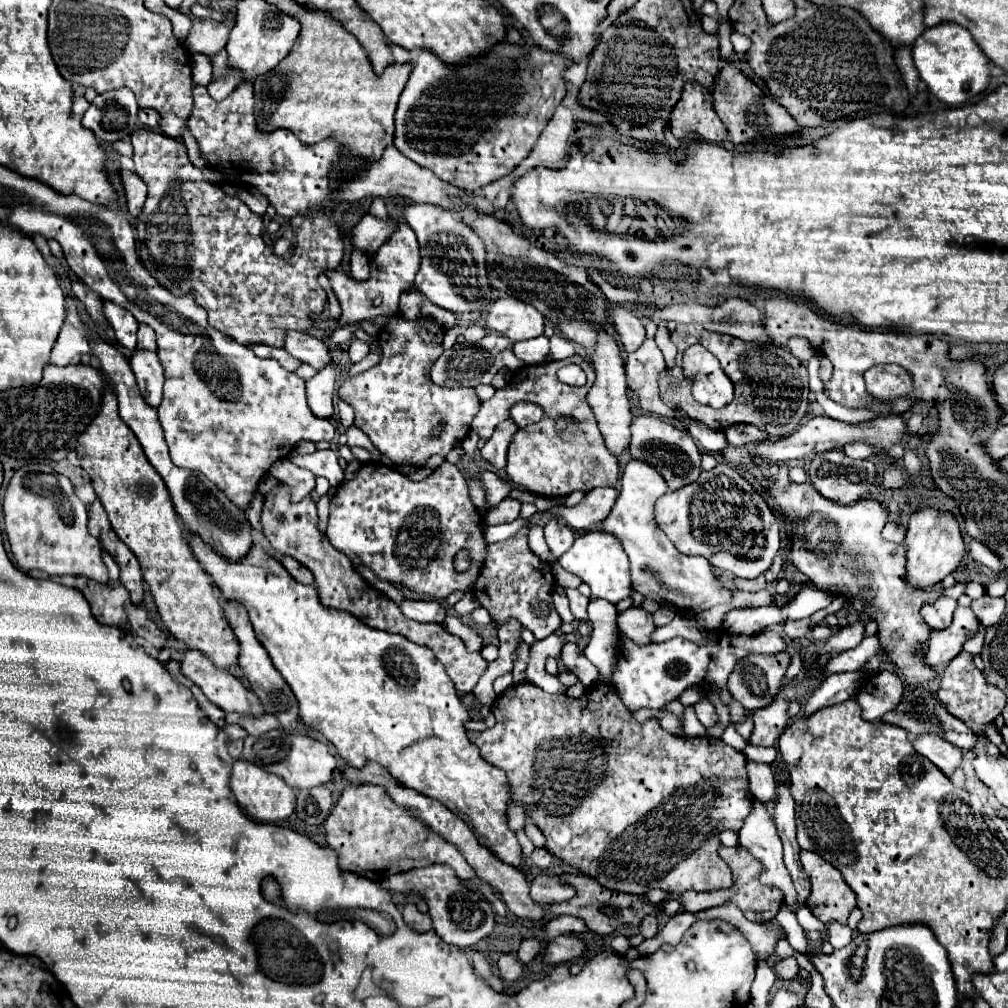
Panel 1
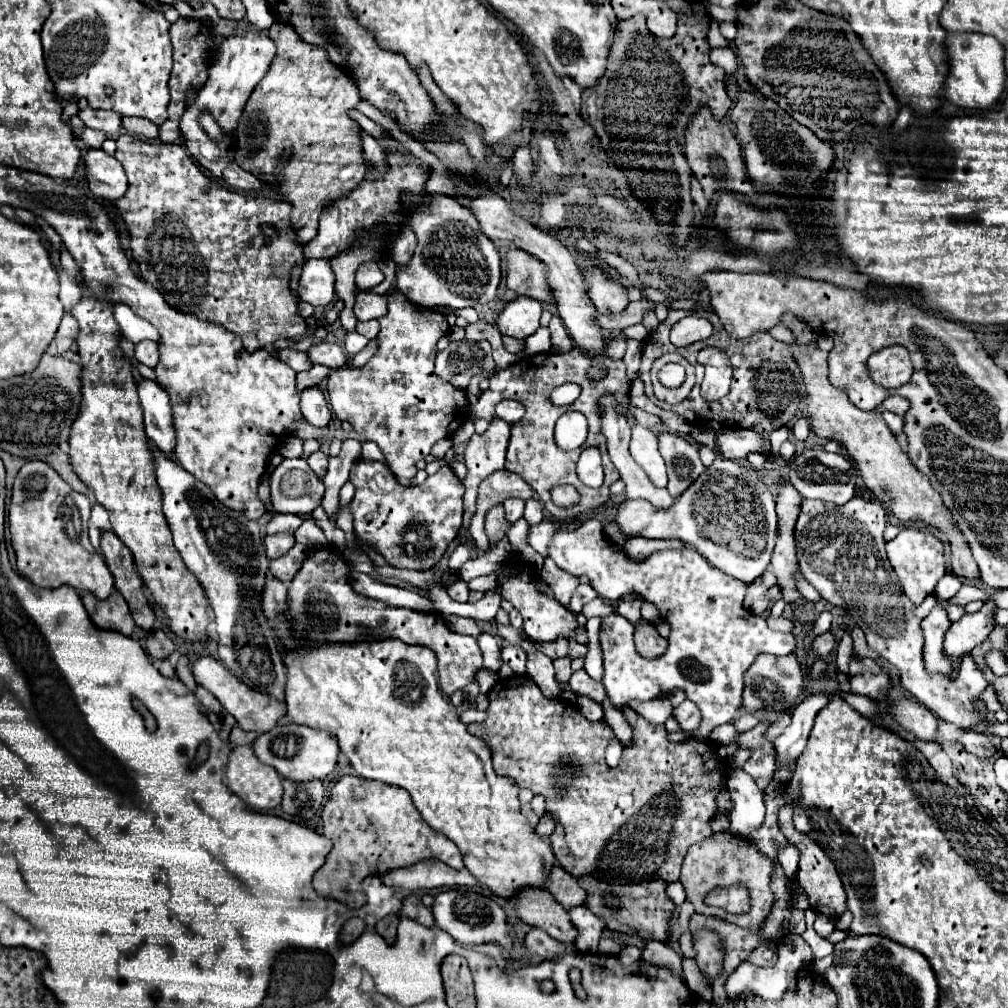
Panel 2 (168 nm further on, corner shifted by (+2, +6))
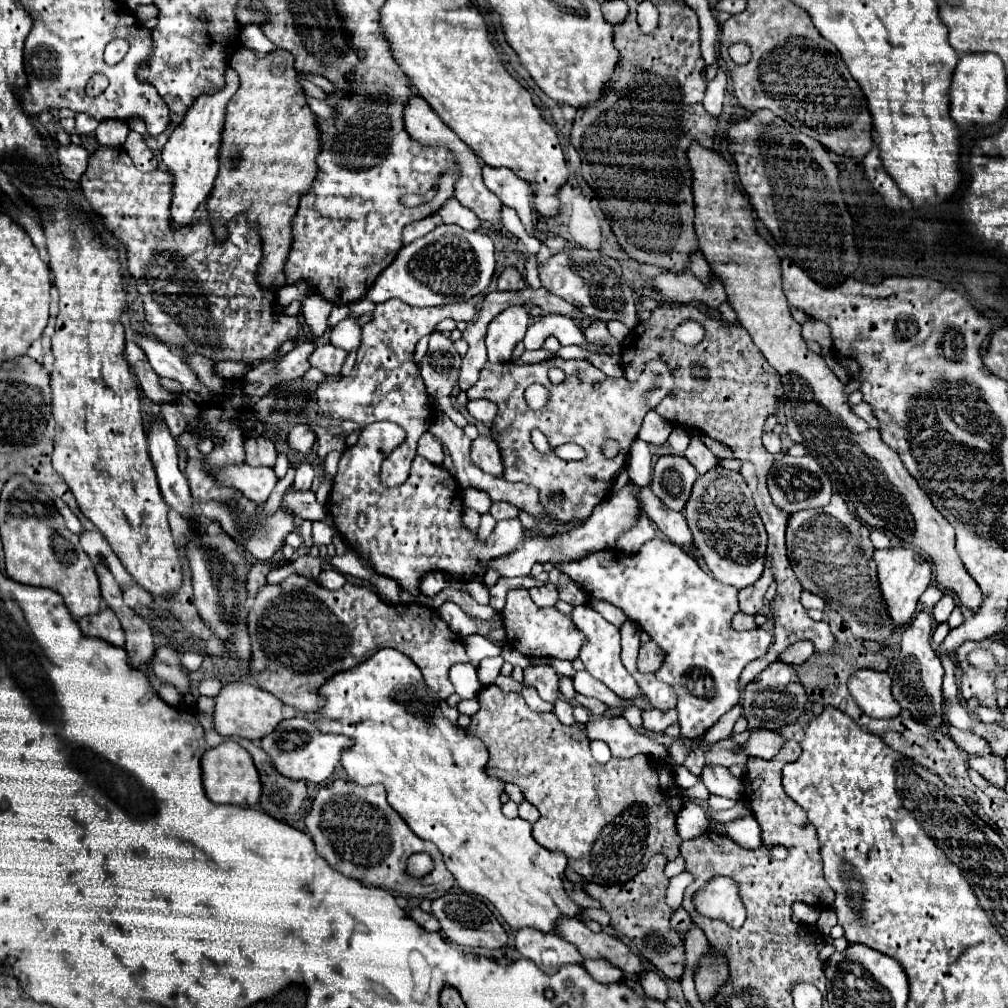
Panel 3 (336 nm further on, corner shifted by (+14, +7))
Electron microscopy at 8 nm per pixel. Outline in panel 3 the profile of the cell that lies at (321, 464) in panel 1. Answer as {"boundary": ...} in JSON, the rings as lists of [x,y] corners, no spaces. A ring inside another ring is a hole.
{"boundary":[[[300,463],[296,469],[296,479],[294,479],[294,487],[312,487],[314,481],[314,469],[310,463]]]}

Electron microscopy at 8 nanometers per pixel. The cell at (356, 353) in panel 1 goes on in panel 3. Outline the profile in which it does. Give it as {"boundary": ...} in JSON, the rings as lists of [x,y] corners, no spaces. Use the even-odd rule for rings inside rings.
{"boundary":[[[348,315],[330,331],[330,343],[344,351],[354,351],[360,345],[360,325],[358,319]]]}

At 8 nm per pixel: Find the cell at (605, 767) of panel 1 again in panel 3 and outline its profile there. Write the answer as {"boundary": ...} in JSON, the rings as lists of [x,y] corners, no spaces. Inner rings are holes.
{"boundary":[[[486,685],[486,687],[482,687],[480,693],[478,693],[478,703],[480,703],[480,709],[478,709],[476,715],[472,715],[472,723],[466,727],[466,733],[476,735],[476,737],[480,737],[484,741],[484,745],[486,745],[486,749],[490,753],[490,761],[486,765],[488,775],[498,777],[498,779],[504,779],[506,783],[516,783],[522,789],[526,801],[532,803],[540,811],[540,819],[534,823],[532,835],[534,835],[534,839],[542,847],[546,847],[550,851],[560,851],[560,853],[564,853],[568,857],[568,865],[566,865],[566,871],[564,871],[564,875],[566,875],[568,881],[572,881],[572,883],[620,885],[620,883],[630,881],[634,875],[638,875],[648,865],[648,861],[650,861],[652,855],[662,853],[662,855],[666,855],[668,861],[672,861],[678,855],[678,847],[682,843],[682,837],[676,831],[676,817],[678,817],[678,813],[680,813],[680,809],[684,805],[684,797],[680,795],[680,789],[676,787],[672,769],[668,769],[662,761],[654,761],[648,755],[642,755],[640,753],[640,755],[634,755],[630,759],[610,759],[606,765],[600,765],[588,753],[588,739],[586,739],[586,731],[584,731],[582,723],[574,723],[574,725],[568,725],[566,727],[566,725],[562,725],[558,721],[558,717],[554,713],[536,713],[536,711],[532,711],[524,703],[524,697],[520,693],[514,693],[514,691],[504,693],[498,685]]]}

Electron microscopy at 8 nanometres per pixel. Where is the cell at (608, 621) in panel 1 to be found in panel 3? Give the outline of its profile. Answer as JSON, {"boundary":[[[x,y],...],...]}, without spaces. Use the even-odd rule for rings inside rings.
{"boundary":[[[576,585],[566,587],[564,591],[560,591],[560,599],[570,603],[570,605],[586,605],[588,603],[588,593]]]}

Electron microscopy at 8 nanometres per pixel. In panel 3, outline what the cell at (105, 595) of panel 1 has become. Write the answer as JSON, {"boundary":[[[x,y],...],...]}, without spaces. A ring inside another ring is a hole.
{"boundary":[[[102,607],[98,613],[78,619],[78,627],[88,637],[106,639],[108,643],[118,645],[118,647],[124,645],[124,631],[114,611],[110,611],[110,607]]]}

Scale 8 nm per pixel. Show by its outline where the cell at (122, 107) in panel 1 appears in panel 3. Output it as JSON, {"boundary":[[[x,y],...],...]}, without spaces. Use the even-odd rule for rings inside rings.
{"boundary":[[[78,113],[76,115],[76,133],[78,135],[92,135],[98,127],[98,121],[96,119],[90,119],[90,115],[82,115]]]}

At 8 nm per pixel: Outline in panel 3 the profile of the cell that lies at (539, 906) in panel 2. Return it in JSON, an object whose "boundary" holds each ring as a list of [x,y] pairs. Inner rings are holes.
{"boundary":[[[562,917],[554,927],[554,933],[576,945],[584,959],[608,959],[626,973],[640,973],[642,965],[636,953],[630,951],[620,939],[606,933],[592,933],[580,919]]]}

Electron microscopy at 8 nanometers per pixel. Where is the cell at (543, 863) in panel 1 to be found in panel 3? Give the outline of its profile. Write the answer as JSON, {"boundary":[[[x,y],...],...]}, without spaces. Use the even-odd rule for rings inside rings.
{"boundary":[[[524,801],[524,803],[520,803],[520,817],[530,821],[530,823],[536,823],[540,819],[540,813],[538,813],[538,809],[534,805]]]}

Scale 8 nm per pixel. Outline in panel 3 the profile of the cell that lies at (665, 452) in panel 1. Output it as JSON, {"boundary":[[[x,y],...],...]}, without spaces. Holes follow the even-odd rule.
{"boundary":[[[662,455],[654,465],[652,491],[670,509],[682,511],[686,499],[690,497],[690,487],[698,479],[696,469],[686,457]]]}

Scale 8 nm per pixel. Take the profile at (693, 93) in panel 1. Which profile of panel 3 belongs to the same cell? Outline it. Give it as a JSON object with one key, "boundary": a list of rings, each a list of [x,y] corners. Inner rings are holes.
{"boundary":[[[692,141],[688,161],[694,173],[694,229],[698,247],[704,253],[710,269],[718,275],[736,311],[742,327],[752,335],[756,347],[766,361],[780,373],[784,389],[786,429],[794,443],[802,443],[806,451],[826,467],[834,479],[834,491],[840,493],[854,509],[858,519],[876,529],[886,529],[898,535],[910,549],[932,559],[934,577],[942,589],[958,595],[960,605],[976,611],[982,591],[964,569],[954,549],[954,527],[936,511],[930,497],[920,489],[916,479],[906,471],[898,453],[892,451],[876,429],[870,429],[848,405],[848,395],[858,389],[858,383],[842,383],[826,365],[820,353],[812,353],[800,335],[800,323],[790,315],[790,307],[780,283],[780,257],[756,233],[754,209],[736,185],[730,163],[714,149]]]}

